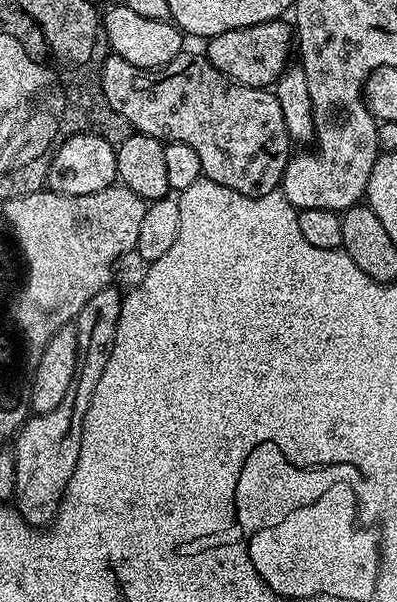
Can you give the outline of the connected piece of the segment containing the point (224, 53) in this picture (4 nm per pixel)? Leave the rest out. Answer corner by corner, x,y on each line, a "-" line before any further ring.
286,20
266,21
257,23
253,27
237,27
233,31
221,31
221,35
210,38
206,42
205,56
209,63
217,71
221,71
229,79
241,83
245,87
257,87
265,89
274,86
278,78
289,66
293,57
293,29
290,24
286,25

